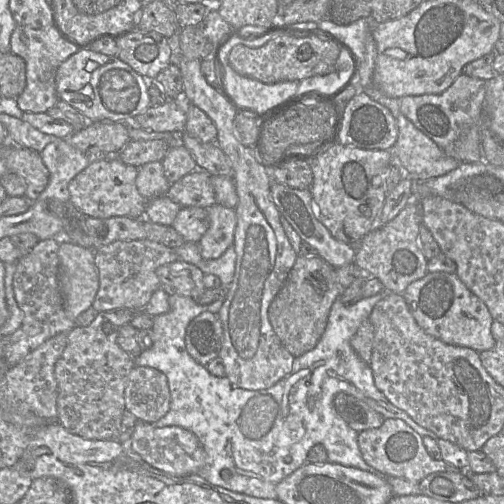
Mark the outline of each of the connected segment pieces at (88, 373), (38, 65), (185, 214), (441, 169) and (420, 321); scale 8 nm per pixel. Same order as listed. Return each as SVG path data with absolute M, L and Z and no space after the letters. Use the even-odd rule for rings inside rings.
M116 309L110 311L98 312L95 319L92 323L86 327L77 327L75 326L67 333L67 345L57 360L54 368L54 375L58 386L58 398L57 398L57 421L70 433L74 435L81 436L85 439L97 439L97 440L117 440L123 431L122 429L122 417L126 410L125 408L125 397L124 391L126 387L126 381L129 373L135 366L135 358L129 355L126 351L124 351L117 342L118 330L121 326L125 324L130 324L132 319L139 311L145 310L133 310L133 309Z
M17 25L10 38L9 50L20 56L26 64L26 86L16 103L23 112L46 113L58 101L56 72L58 67L84 49L64 37L55 25L43 29L32 29Z
M182 207L171 226L186 243L198 243L209 228L207 209Z
M401 112L396 121L398 136L390 150L399 158L408 177L424 181L445 175L459 166L460 162L448 157Z
M427 273L410 283L403 297L417 324L440 341L482 352L492 349L496 340L491 333L492 316L485 303L473 294L456 273Z

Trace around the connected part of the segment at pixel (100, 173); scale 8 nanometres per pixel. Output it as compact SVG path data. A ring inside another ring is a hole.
M117 156L93 158L89 165L70 181L70 201L88 217L125 216L143 219L148 201L137 189L137 174L137 167L123 163Z

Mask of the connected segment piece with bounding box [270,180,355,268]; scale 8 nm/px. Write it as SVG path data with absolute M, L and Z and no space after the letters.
M272 180L270 193L272 201L280 215L287 220L302 241L307 242L316 249L319 257L333 268L354 263L355 247L335 239L322 224L317 214L310 189L295 189Z

